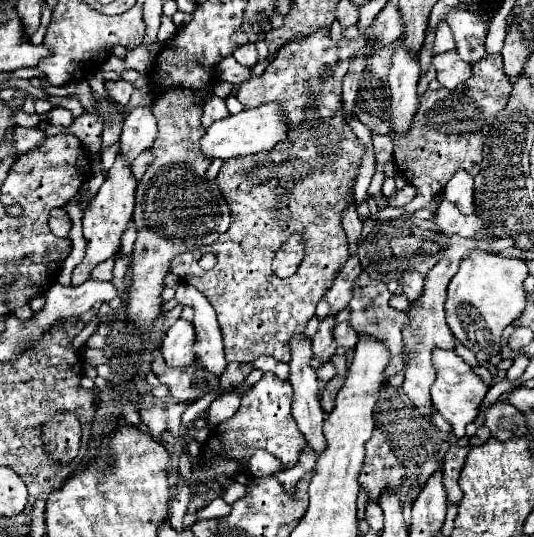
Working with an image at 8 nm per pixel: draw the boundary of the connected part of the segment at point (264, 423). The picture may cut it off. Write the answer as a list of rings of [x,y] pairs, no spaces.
[[[266,372],[260,382],[250,386],[244,396],[238,412],[212,428],[210,438],[202,446],[200,458],[192,458],[192,466],[196,468],[210,468],[214,474],[212,476],[190,476],[186,484],[192,488],[192,494],[196,492],[198,484],[204,484],[208,488],[208,502],[214,500],[218,494],[224,496],[224,480],[234,480],[238,474],[246,470],[246,464],[250,456],[256,450],[266,450],[272,456],[276,456],[285,468],[293,467],[298,462],[300,452],[306,446],[306,440],[302,438],[300,430],[296,428],[296,422],[292,418],[290,406],[292,406],[292,386],[288,380],[280,380],[276,374]]]

